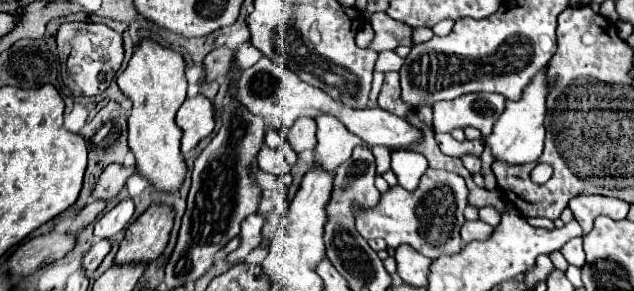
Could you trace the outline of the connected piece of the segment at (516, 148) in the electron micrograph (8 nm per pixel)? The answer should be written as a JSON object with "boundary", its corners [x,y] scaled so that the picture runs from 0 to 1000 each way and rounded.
{"boundary":[[[860,230],[838,271],[838,285],[828,299],[819,347],[800,347],[793,402],[787,402],[787,416],[778,436],[778,457],[768,471],[768,491],[781,546],[793,546],[806,567],[844,560],[850,546],[850,533],[856,526],[856,478],[860,478],[863,320],[866,320],[866,271],[863,271],[863,230]]]}

